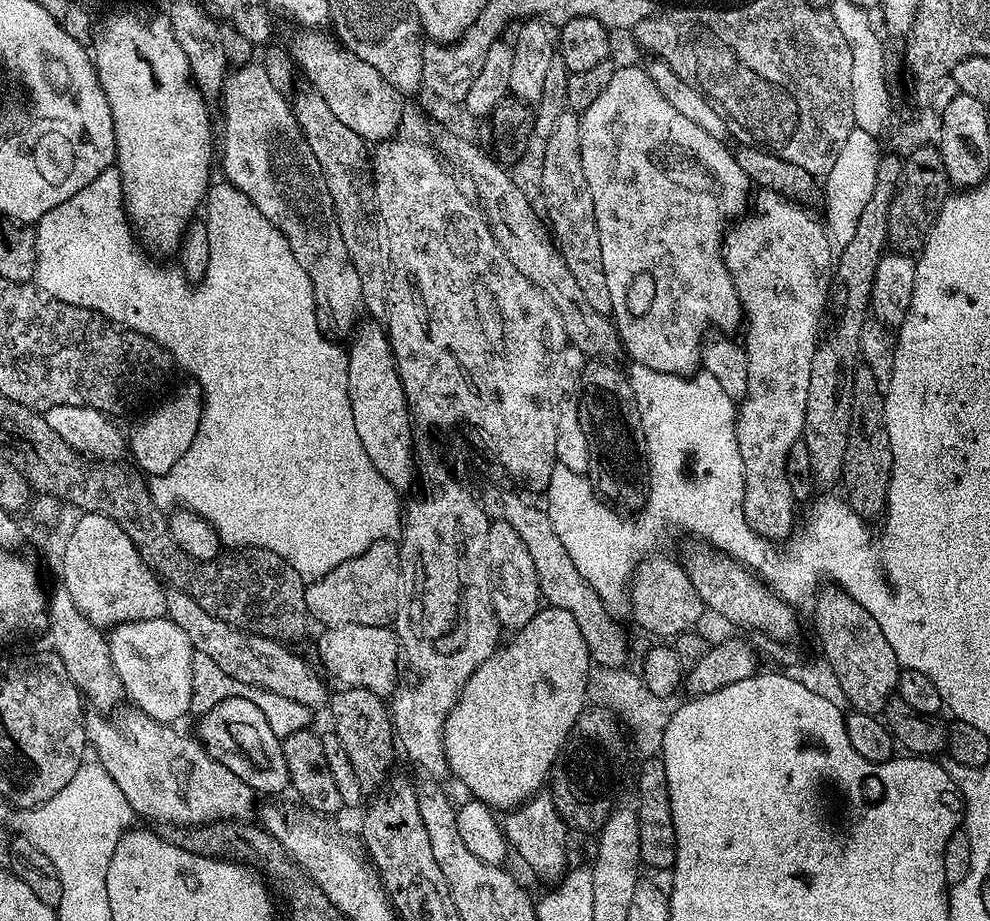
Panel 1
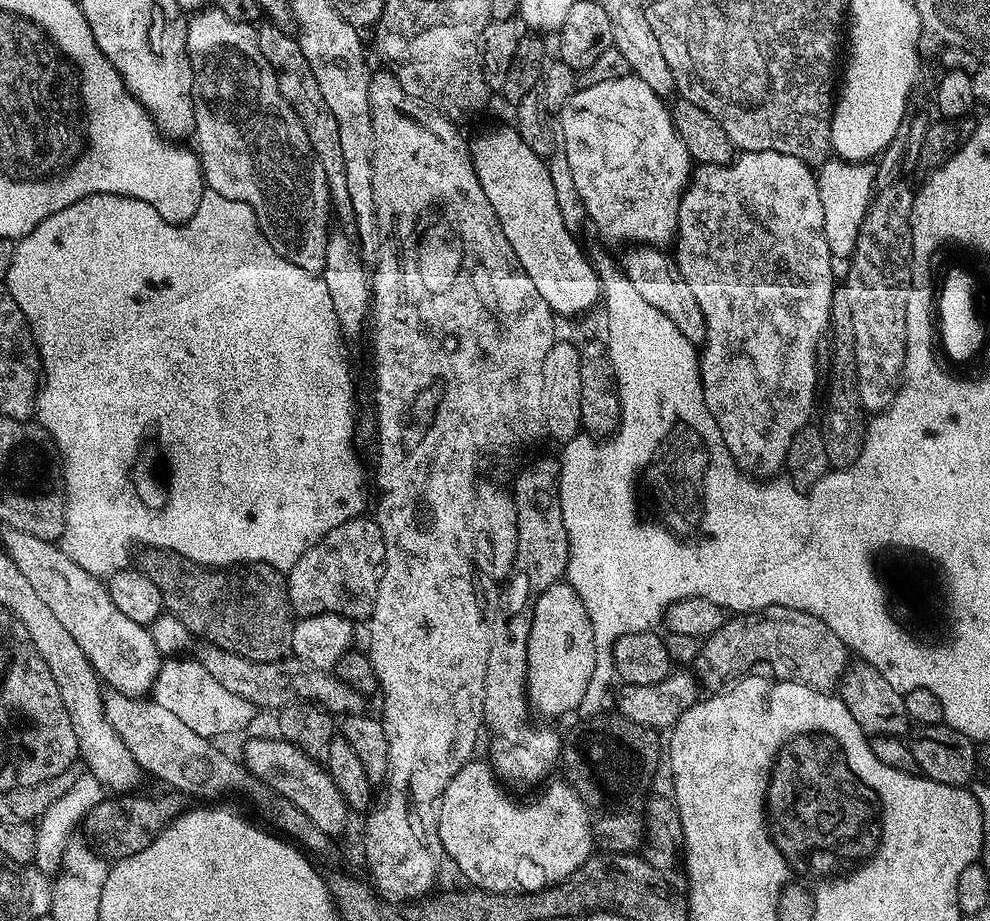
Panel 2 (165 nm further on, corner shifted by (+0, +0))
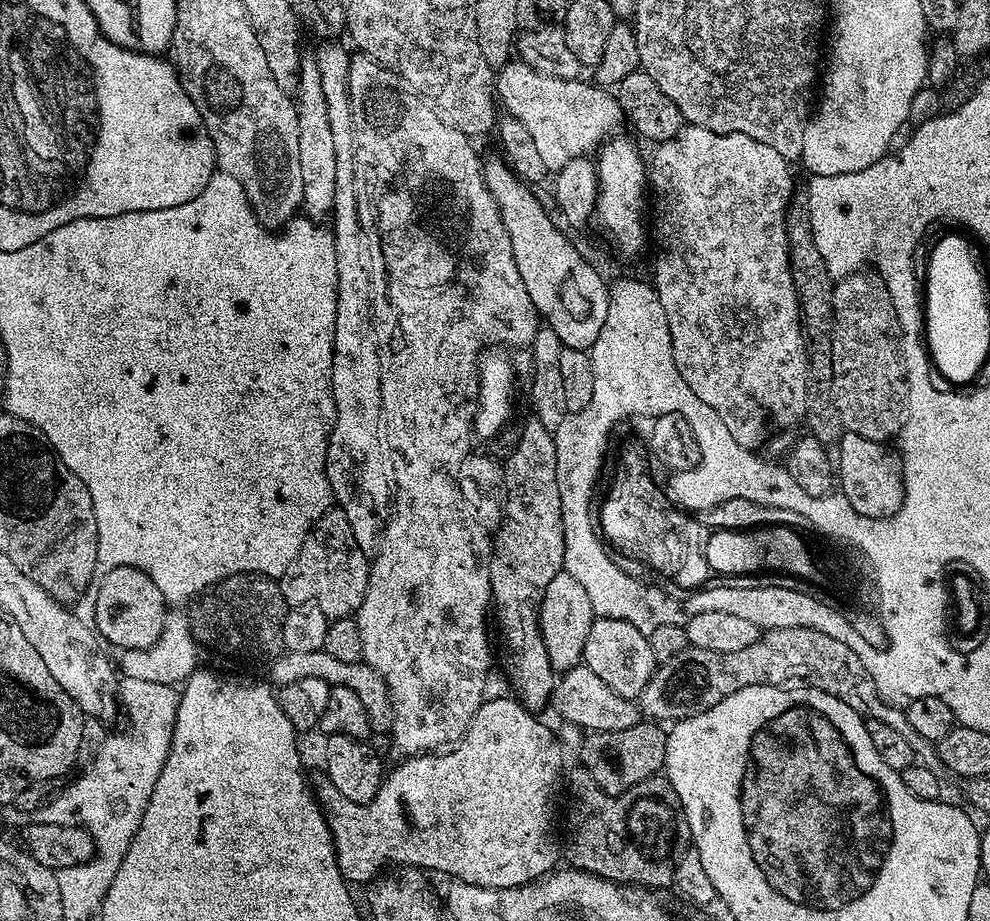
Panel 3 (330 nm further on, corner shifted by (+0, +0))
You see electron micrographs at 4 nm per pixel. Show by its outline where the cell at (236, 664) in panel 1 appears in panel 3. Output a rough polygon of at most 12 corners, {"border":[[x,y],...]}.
{"border":[[280,653],[273,685],[322,678],[362,698],[373,733],[392,727],[384,679],[368,664],[334,654]]}

